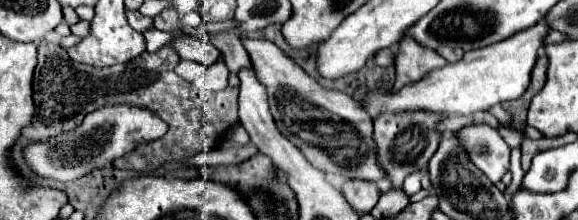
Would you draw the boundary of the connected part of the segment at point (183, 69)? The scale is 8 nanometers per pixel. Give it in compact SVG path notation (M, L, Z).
M181 59L179 61L179 65L175 67L175 73L179 75L179 77L183 77L183 79L187 79L187 81L195 81L197 79L197 75L201 73L201 67L199 67L199 63L197 61L189 61L189 59Z

